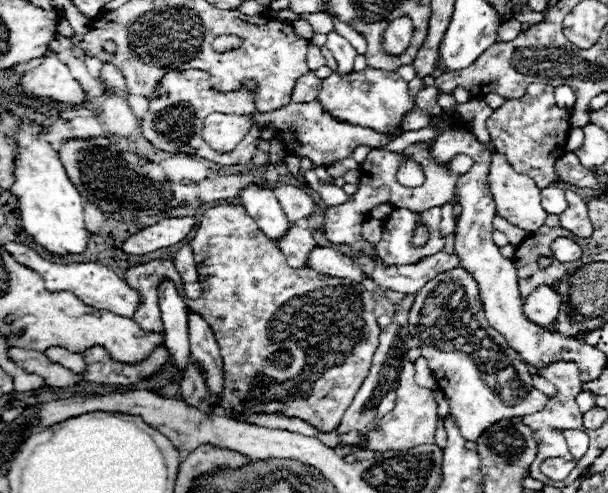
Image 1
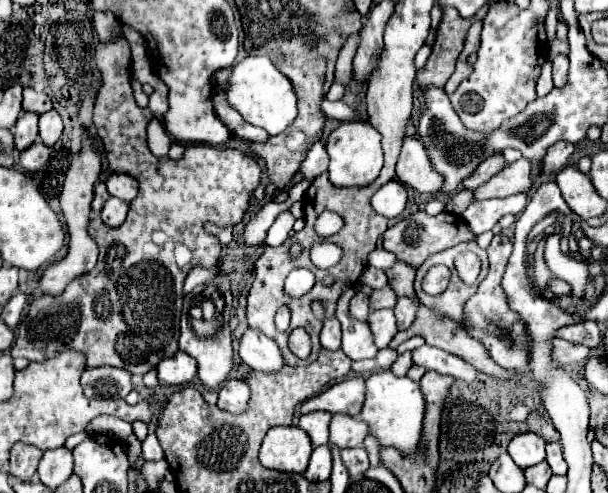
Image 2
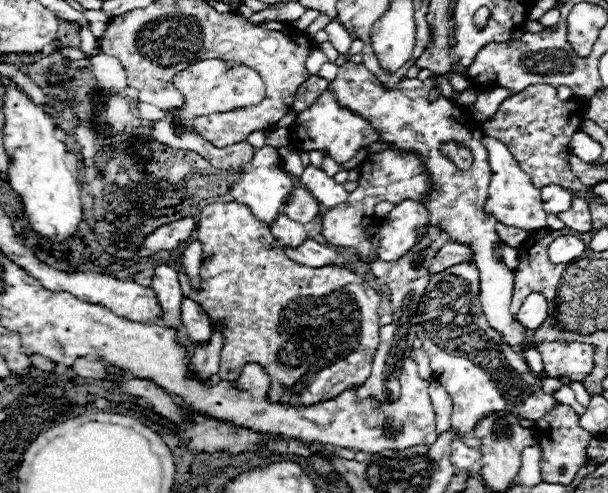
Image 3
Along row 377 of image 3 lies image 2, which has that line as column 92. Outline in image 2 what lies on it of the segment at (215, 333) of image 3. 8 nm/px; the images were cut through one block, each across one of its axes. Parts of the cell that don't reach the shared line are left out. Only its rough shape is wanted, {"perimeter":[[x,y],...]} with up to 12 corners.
{"perimeter":[[106,184],[94,188],[92,212],[100,214],[104,202],[110,198]]}

